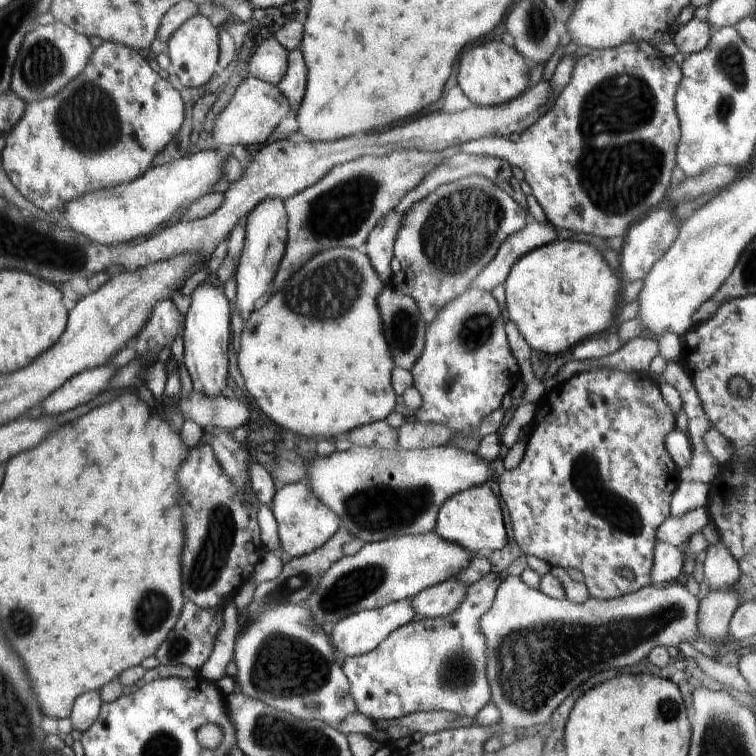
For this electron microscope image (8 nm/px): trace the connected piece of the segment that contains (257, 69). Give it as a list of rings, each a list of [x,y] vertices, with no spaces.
[[[274,37],[264,40],[255,49],[248,63],[249,74],[277,86],[286,74],[289,52]]]

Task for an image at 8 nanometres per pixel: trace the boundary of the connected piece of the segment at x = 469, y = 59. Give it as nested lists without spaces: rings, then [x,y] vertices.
[[[488,40],[468,47],[463,52],[458,70],[457,84],[474,105],[498,106],[518,98],[529,88],[531,70],[524,62],[524,57],[513,46],[501,40]]]

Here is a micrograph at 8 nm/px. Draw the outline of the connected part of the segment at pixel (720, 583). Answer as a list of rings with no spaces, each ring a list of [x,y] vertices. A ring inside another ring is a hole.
[[[721,542],[709,544],[704,561],[705,590],[724,590],[732,588],[740,578],[741,570],[736,558],[730,554],[730,550]]]

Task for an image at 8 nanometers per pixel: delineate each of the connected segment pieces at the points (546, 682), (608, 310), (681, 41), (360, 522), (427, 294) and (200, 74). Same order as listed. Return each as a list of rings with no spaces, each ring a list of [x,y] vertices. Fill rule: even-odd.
[[[506,576],[496,590],[494,604],[480,618],[482,634],[486,638],[486,678],[492,692],[492,702],[500,712],[500,724],[505,730],[546,730],[551,714],[591,676],[610,670],[638,664],[657,646],[677,646],[682,642],[704,642],[698,630],[699,598],[690,594],[684,584],[644,586],[636,592],[610,600],[590,597],[584,604],[574,604],[567,598],[556,600],[539,588],[524,584],[521,576]]]
[[[576,240],[554,241],[541,246],[518,258],[510,274],[503,282],[506,296],[506,314],[518,328],[531,350],[544,352],[551,358],[555,355],[568,355],[578,343],[590,336],[596,336],[612,326],[616,319],[614,309],[618,303],[619,283],[604,256],[592,244]]]
[[[694,16],[673,34],[673,43],[679,52],[687,57],[704,50],[710,44],[713,32],[708,20],[701,20]]]
[[[352,445],[347,451],[336,451],[326,458],[320,456],[308,462],[308,486],[314,496],[338,518],[340,526],[352,537],[363,543],[373,543],[402,534],[428,534],[437,523],[440,507],[458,492],[473,486],[484,485],[490,477],[490,462],[484,462],[478,454],[452,446],[425,449],[380,450],[376,447]]]
[[[477,174],[438,186],[425,199],[415,202],[402,216],[393,246],[401,269],[391,275],[389,285],[416,302],[426,325],[437,317],[443,306],[473,286],[478,274],[496,256],[503,242],[520,232],[527,223],[527,211],[518,202],[494,182]]]
[[[194,14],[182,23],[167,40],[168,58],[171,64],[171,73],[175,74],[180,82],[188,88],[204,87],[217,73],[219,56],[218,30],[212,25],[208,17]]]

